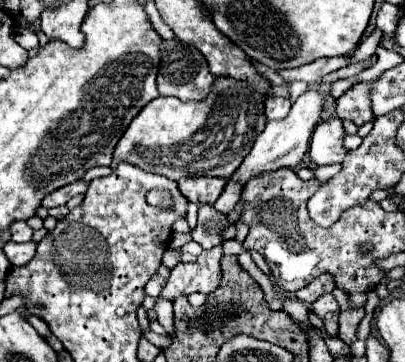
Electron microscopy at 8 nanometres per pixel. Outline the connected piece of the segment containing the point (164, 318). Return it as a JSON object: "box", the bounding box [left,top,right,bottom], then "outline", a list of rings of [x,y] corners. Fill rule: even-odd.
{"box":[155,296,173,334],"outline":[[[159,296],[155,304],[155,312],[157,312],[159,324],[167,330],[167,334],[171,334],[173,332],[173,302]]]}

